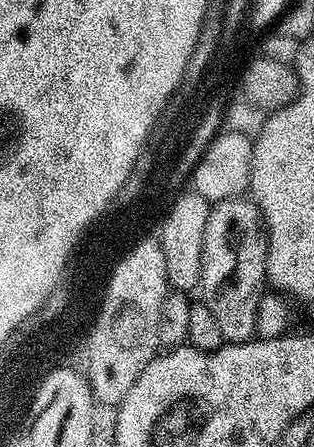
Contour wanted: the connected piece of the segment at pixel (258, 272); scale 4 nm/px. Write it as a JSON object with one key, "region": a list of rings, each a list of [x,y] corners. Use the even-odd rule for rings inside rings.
{"region":[[[249,199],[219,200],[210,209],[202,251],[201,299],[212,310],[224,338],[231,344],[255,339],[258,331],[259,301],[268,280],[268,240],[260,212]]]}

